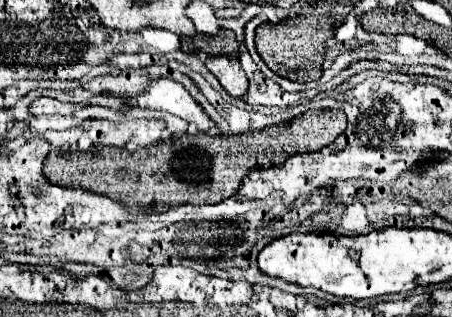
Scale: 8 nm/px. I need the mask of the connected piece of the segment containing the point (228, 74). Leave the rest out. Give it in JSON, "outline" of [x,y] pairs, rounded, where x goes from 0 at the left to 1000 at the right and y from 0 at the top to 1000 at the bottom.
{"outline":[[[465,177],[456,189],[456,215],[487,252],[491,278],[518,303],[535,309],[549,297],[549,246],[531,215],[531,189],[513,177]]]}

